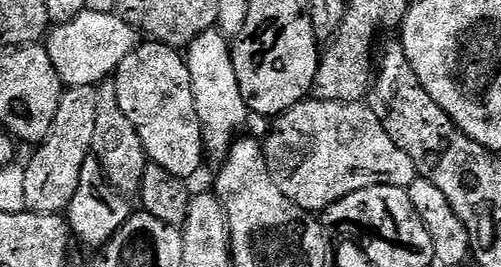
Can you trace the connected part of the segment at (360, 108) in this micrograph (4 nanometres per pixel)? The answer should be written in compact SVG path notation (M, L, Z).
M305 98L299 104L294 105L290 110L286 110L281 116L275 117L272 133L269 134L268 140L263 141L264 157L268 163L270 170L270 178L278 186L278 190L282 190L282 194L286 194L286 198L290 198L290 202L294 202L303 212L311 212L313 214L323 213L325 208L329 208L334 202L338 202L342 198L346 198L346 194L354 194L358 190L366 190L370 186L378 186L385 184L386 186L398 186L399 188L409 188L415 180L417 180L416 167L410 157L395 144L390 138L390 134L384 129L384 124L375 117L374 113L368 108L367 103L344 104L342 101L324 101L315 98Z

